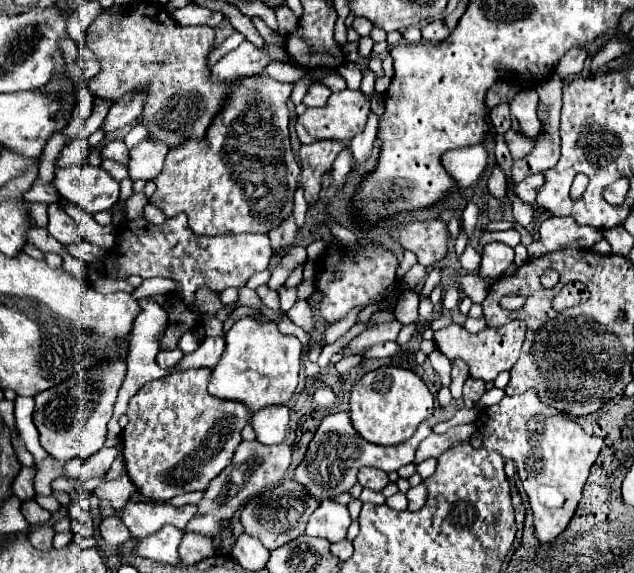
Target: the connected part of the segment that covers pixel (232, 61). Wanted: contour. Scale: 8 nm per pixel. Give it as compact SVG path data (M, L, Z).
M243 41L235 51L227 53L211 67L211 81L231 81L241 75L263 73L271 61L289 61L285 47L265 43L261 49L249 41Z

